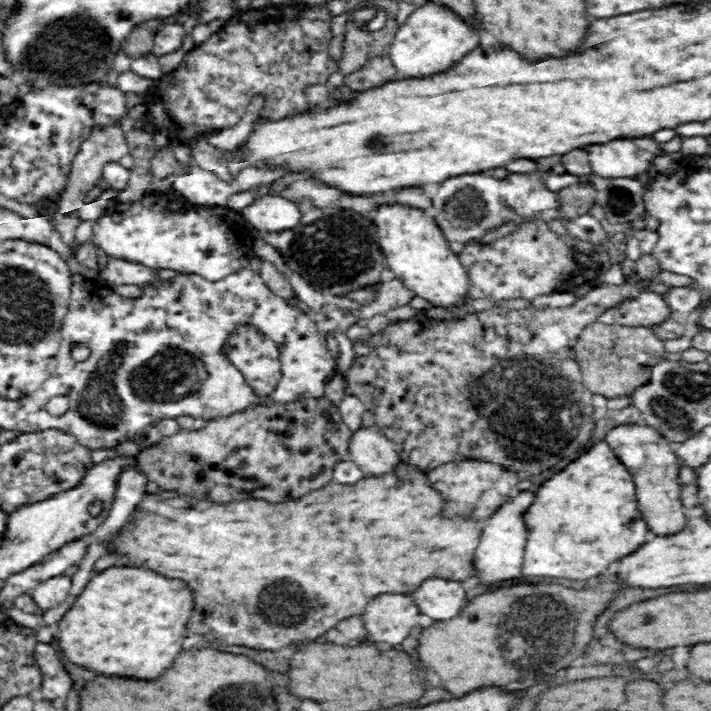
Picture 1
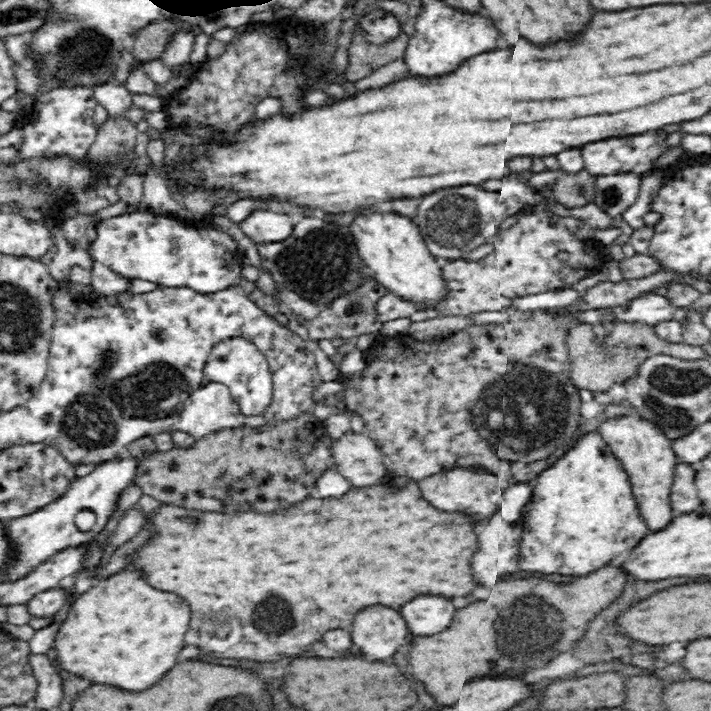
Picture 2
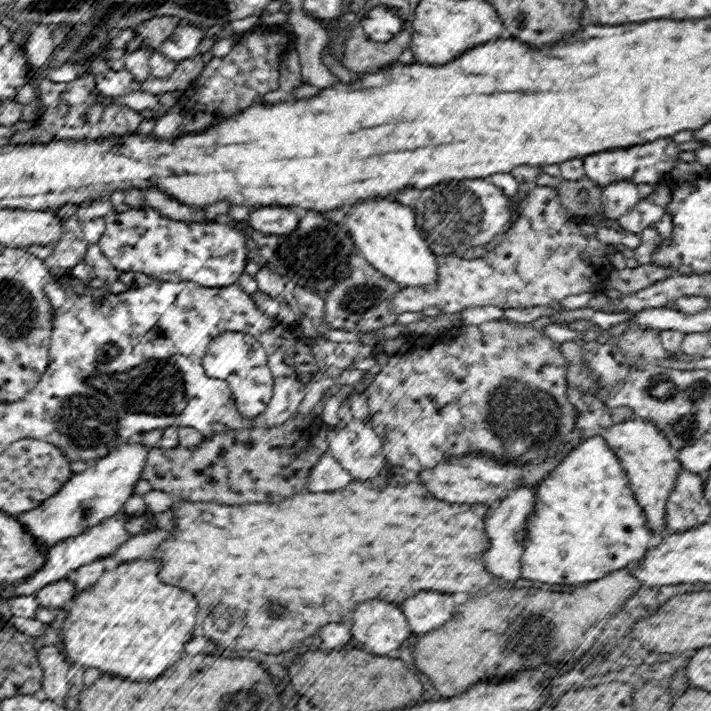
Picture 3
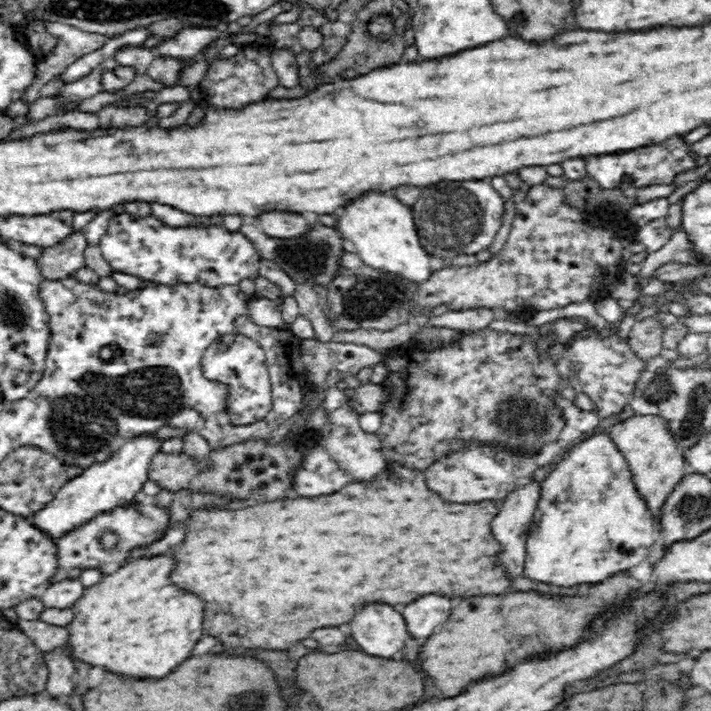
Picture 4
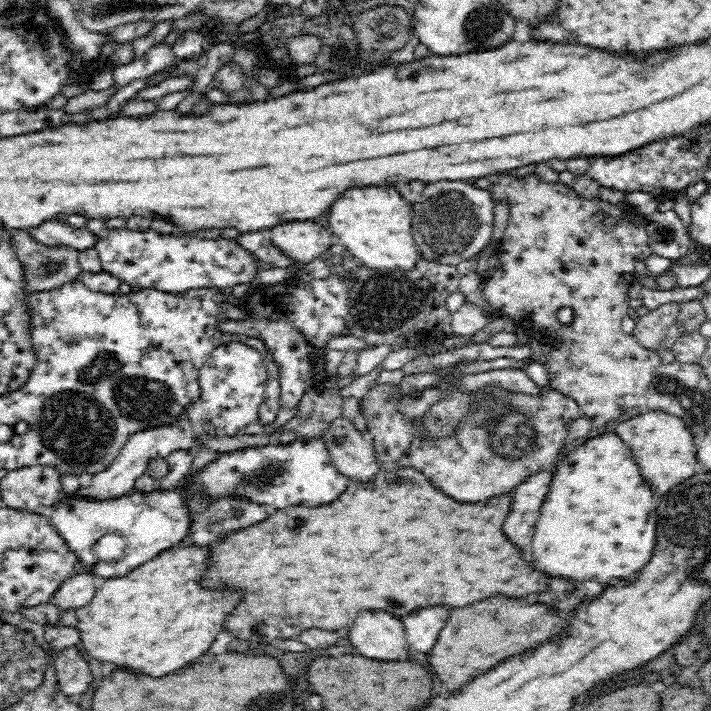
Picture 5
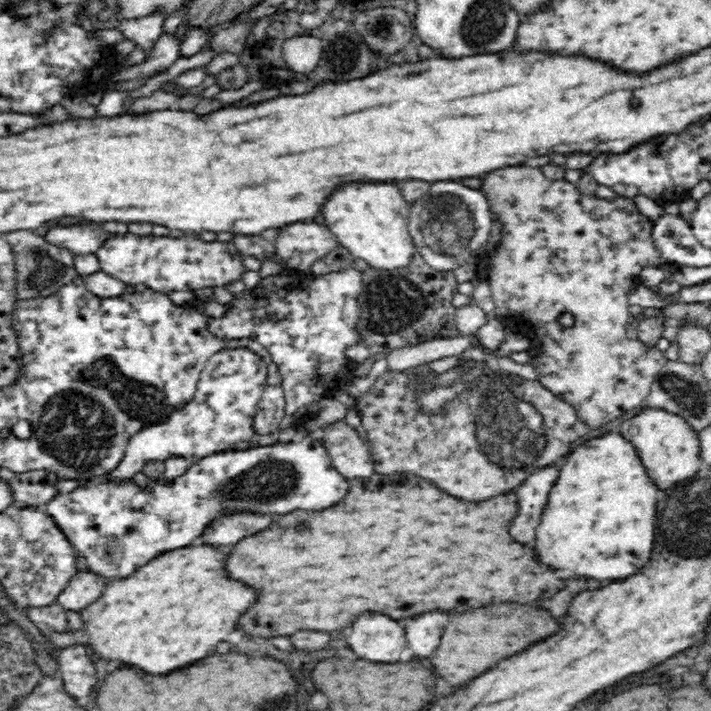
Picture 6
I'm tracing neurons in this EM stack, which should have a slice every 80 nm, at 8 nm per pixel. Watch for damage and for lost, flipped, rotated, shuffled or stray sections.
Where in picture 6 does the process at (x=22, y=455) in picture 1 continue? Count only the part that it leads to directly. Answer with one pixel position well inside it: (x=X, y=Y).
(x=36, y=489)

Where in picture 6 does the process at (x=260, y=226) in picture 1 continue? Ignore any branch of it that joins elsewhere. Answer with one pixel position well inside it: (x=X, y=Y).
(x=300, y=244)

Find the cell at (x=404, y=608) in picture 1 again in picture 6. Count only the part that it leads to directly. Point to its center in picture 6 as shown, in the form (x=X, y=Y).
(x=376, y=638)

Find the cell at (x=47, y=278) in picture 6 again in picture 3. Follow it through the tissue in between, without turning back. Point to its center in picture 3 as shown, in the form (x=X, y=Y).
(x=70, y=249)

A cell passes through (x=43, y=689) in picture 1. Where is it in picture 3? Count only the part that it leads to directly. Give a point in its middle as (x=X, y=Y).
(x=54, y=672)

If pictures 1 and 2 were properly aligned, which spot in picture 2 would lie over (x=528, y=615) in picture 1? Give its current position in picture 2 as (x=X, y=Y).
(x=519, y=610)

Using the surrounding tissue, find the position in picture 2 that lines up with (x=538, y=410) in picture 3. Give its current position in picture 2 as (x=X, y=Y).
(x=539, y=402)

